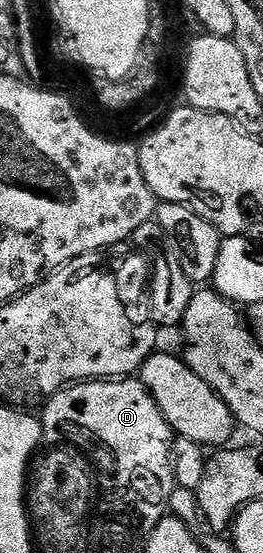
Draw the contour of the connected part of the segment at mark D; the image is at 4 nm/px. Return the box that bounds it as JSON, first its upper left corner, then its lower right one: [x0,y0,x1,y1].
[39,378,175,531]

